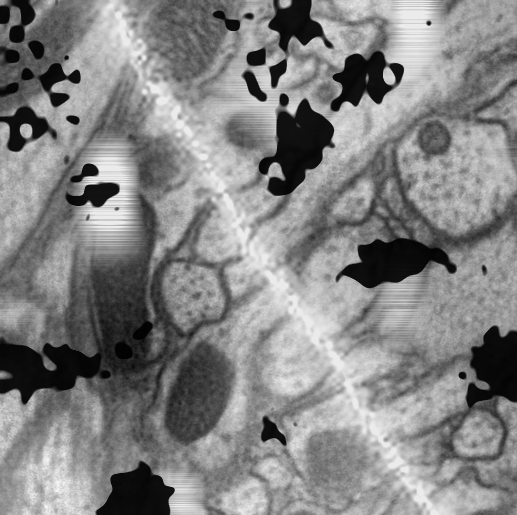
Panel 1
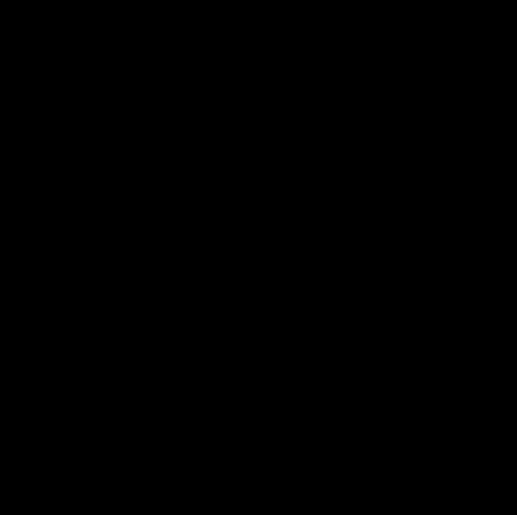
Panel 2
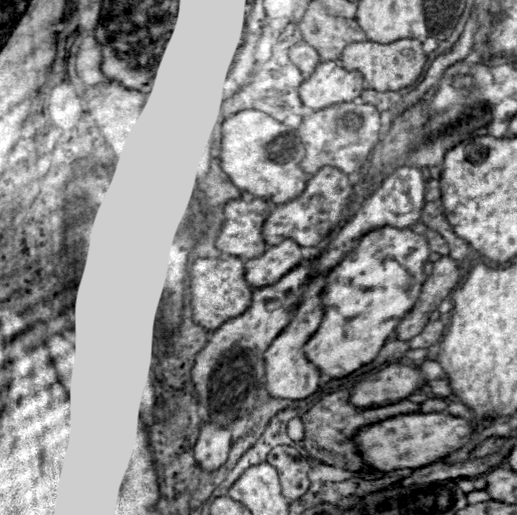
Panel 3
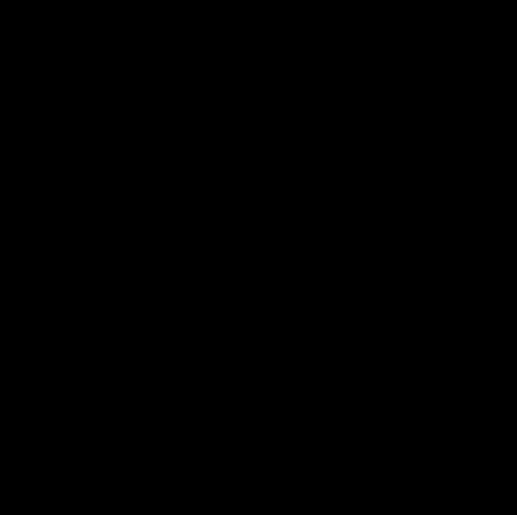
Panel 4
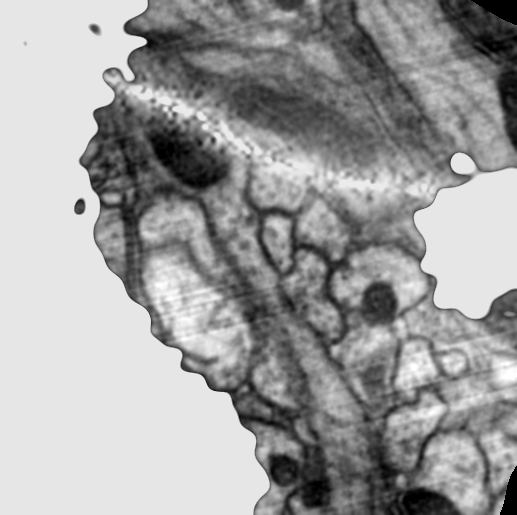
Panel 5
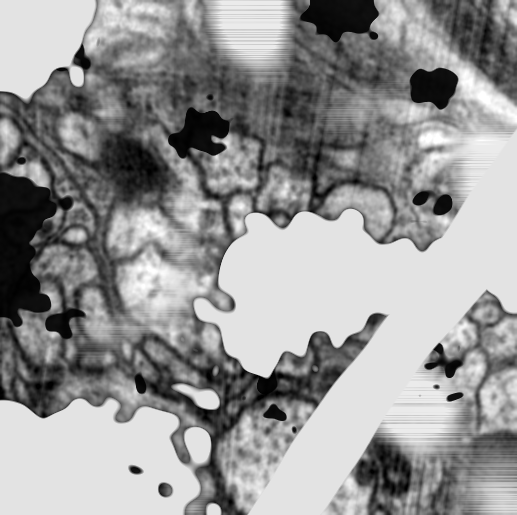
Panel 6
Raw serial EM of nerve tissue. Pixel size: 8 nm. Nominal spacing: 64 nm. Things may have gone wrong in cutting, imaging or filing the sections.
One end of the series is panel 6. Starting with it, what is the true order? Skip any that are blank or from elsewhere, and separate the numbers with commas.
6, 3, 5, 1

